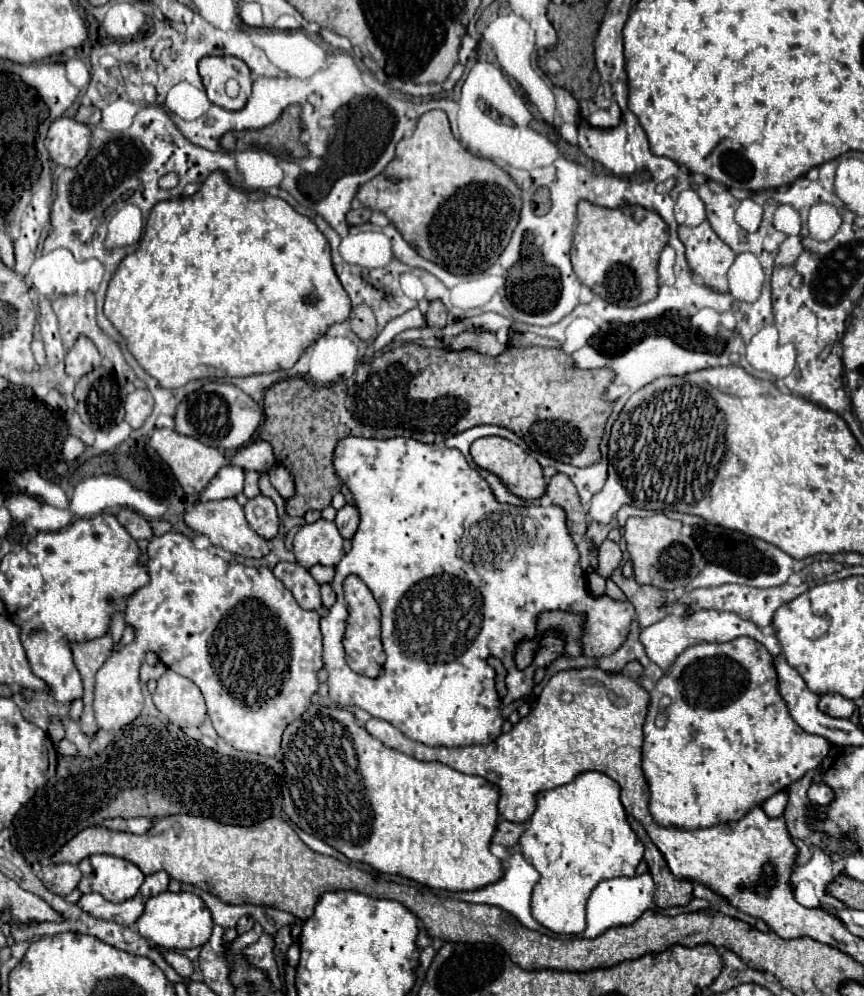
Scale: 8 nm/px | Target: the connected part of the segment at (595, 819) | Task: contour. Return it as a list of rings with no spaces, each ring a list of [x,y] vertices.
[[[584,771],[572,783],[540,791],[536,797],[536,811],[530,825],[518,841],[524,859],[540,873],[540,881],[532,891],[532,917],[554,933],[580,935],[586,929],[586,901],[588,893],[602,881],[612,877],[632,877],[644,857],[644,845],[630,829],[628,815],[620,803],[620,785],[600,771]]]

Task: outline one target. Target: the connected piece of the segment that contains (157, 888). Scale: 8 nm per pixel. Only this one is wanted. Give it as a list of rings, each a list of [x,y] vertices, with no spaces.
[[[158,871],[158,873],[146,877],[146,881],[140,887],[140,893],[146,899],[154,897],[154,895],[160,895],[160,893],[164,893],[168,889],[168,883],[170,883],[170,877],[164,871]]]

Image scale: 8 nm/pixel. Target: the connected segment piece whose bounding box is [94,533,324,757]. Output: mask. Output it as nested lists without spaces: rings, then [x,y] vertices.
[[[182,533],[152,537],[146,567],[150,583],[128,599],[124,613],[124,621],[136,629],[136,639],[114,653],[96,673],[94,715],[98,727],[116,731],[140,715],[142,691],[138,685],[138,671],[144,663],[144,653],[150,649],[164,663],[169,663],[172,671],[192,679],[200,687],[218,737],[238,751],[274,757],[280,751],[284,729],[304,713],[312,695],[318,691],[316,673],[324,667],[322,635],[318,627],[320,615],[302,609],[268,567],[246,567],[236,561],[224,561],[206,549],[198,551],[192,539]]]

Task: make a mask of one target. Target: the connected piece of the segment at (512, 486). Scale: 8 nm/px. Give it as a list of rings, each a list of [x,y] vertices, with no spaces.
[[[482,437],[482,439],[476,439],[472,443],[470,455],[472,455],[474,463],[480,469],[486,469],[486,471],[498,475],[498,479],[508,487],[510,493],[514,493],[514,495],[518,495],[522,499],[540,499],[544,495],[546,483],[544,483],[544,477],[542,477],[540,463],[536,459],[532,459],[528,453],[524,453],[512,441],[502,439],[502,437]]]

